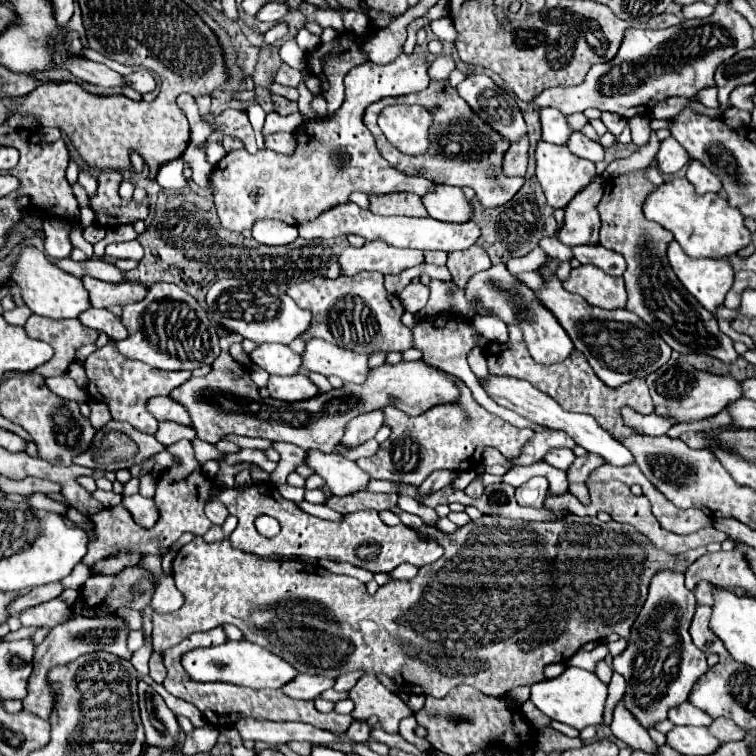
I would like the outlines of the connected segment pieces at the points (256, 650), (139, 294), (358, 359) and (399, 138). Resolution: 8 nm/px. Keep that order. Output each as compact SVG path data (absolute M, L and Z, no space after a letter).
M232 642L214 646L214 648L196 648L182 658L184 670L190 674L196 682L230 682L236 686L248 686L248 688L282 688L294 676L298 676L296 668L276 656L274 652L252 644L252 642Z
M82 278L86 290L90 292L90 302L94 308L110 308L110 306L126 306L146 298L146 286L140 282L122 280L118 284L96 280L96 278Z
M312 338L306 342L306 352L302 354L302 370L320 372L324 376L338 376L344 382L364 384L368 372L372 370L368 366L368 358L370 356L366 354L350 352L346 348Z
M388 106L378 118L384 136L404 154L418 156L428 148L432 116L422 106Z

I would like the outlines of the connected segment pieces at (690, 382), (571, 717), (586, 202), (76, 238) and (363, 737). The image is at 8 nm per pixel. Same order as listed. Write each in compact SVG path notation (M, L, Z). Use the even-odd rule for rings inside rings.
M668 360L662 366L662 370L648 376L646 382L650 386L650 394L652 394L656 412L658 414L666 412L668 416L676 416L684 422L716 416L728 404L742 398L742 386L732 376L718 376L718 374L710 374L706 370L696 370L692 364L678 362L678 360Z
M568 666L558 678L544 680L530 686L530 702L544 712L548 718L556 722L564 722L576 730L584 730L586 726L598 726L602 722L604 702L608 696L608 686L600 682L594 672Z
M596 176L582 192L578 192L578 196L566 206L566 218L564 218L564 226L560 230L558 240L566 246L582 246L582 244L598 244L598 230L600 230L600 216L598 216L598 202L602 198L602 186L604 186L604 178Z
M72 229L69 237L73 247L82 250L88 258L92 258L94 256L93 245L83 238L82 230Z
M355 720L350 726L346 736L348 736L350 740L354 740L354 742L364 742L364 744L368 746L367 741L370 736L370 730L371 730L371 727L367 725L365 722L360 722L358 720ZM352 729L354 729L354 731L357 731L357 734L356 732L354 732L354 736L352 733Z

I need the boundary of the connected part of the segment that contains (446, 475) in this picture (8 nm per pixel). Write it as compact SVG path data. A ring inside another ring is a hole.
M438 470L438 472L432 472L422 486L418 486L418 492L422 492L422 496L428 496L432 492L438 492L442 490L446 484L450 484L454 478L458 478L456 472L450 472L450 470Z

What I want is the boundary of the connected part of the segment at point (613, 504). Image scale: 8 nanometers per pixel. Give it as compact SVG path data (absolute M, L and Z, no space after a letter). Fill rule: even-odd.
M608 480L608 482L586 482L586 486L588 486L588 492L590 492L590 504L582 504L582 502L580 502L576 496L572 496L570 492L564 492L564 494L560 494L560 496L554 496L554 494L550 494L550 490L548 490L546 500L544 500L544 508L548 508L548 510L566 510L566 512L572 512L572 514L576 514L576 516L596 516L600 510L606 510L606 512L612 516L612 520L622 522L622 524L632 524L638 532L642 532L644 536L648 536L656 548L666 550L666 552L672 552L672 554L686 552L686 550L692 550L692 548L698 548L698 546L708 546L710 542L720 542L720 544L722 544L724 540L728 540L728 534L716 530L714 526L702 528L702 530L698 530L698 532L694 532L694 534L688 534L688 536L680 536L680 534L674 534L674 532L664 530L664 528L660 526L660 522L654 518L654 514L650 512L650 502L648 502L648 498L646 498L646 496L640 496L640 498L634 496L634 494L630 492L630 488L628 488L626 484L622 484L622 482L618 482L618 480Z

